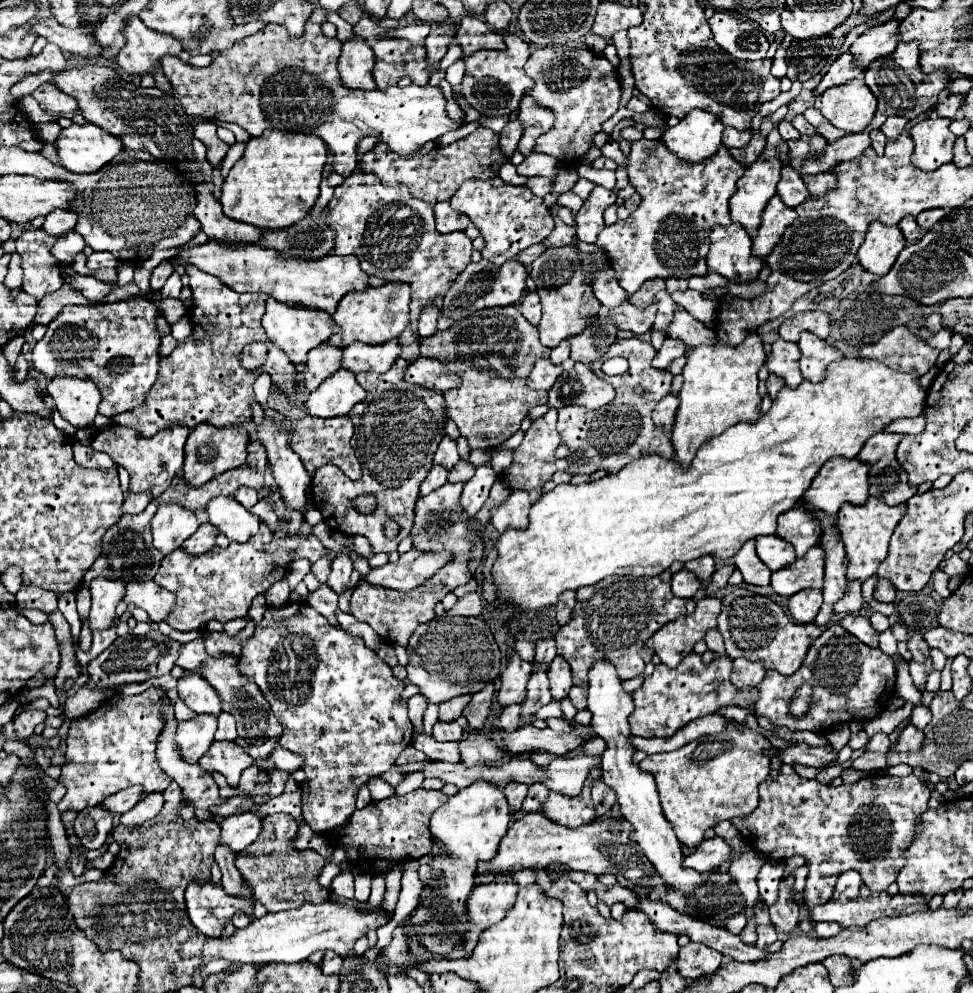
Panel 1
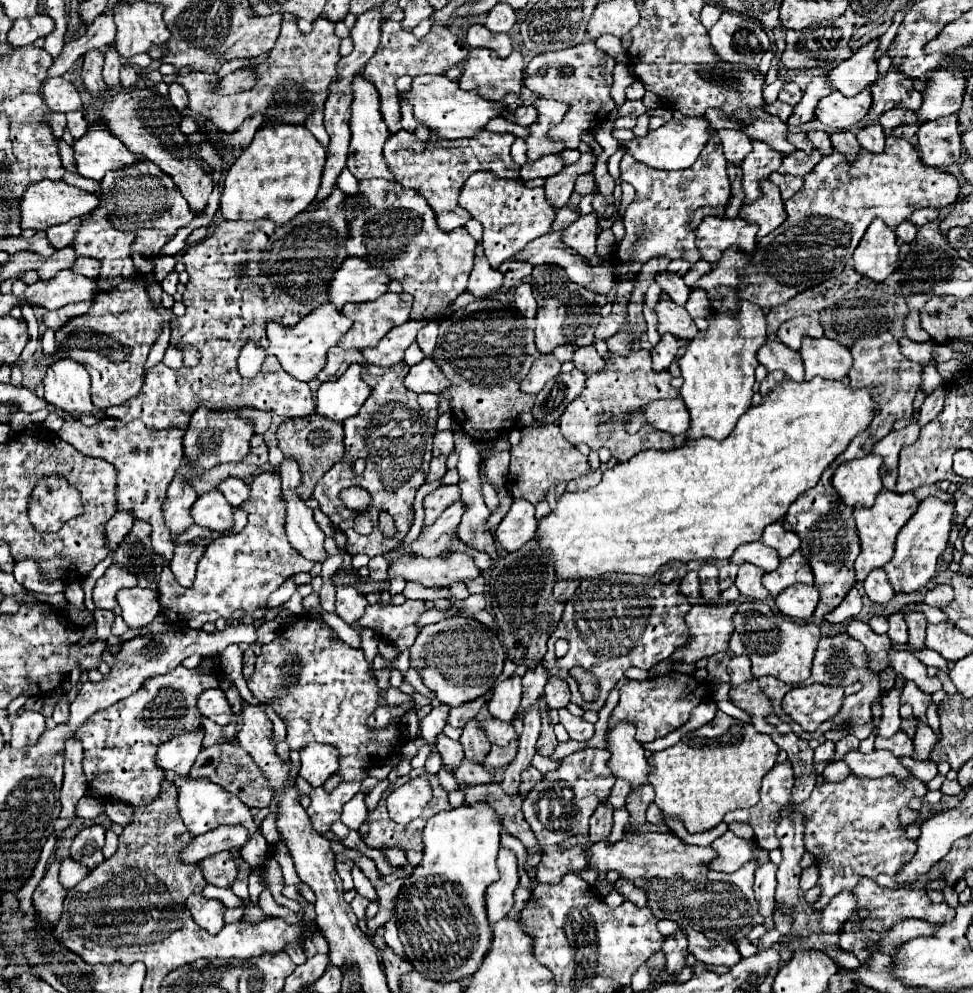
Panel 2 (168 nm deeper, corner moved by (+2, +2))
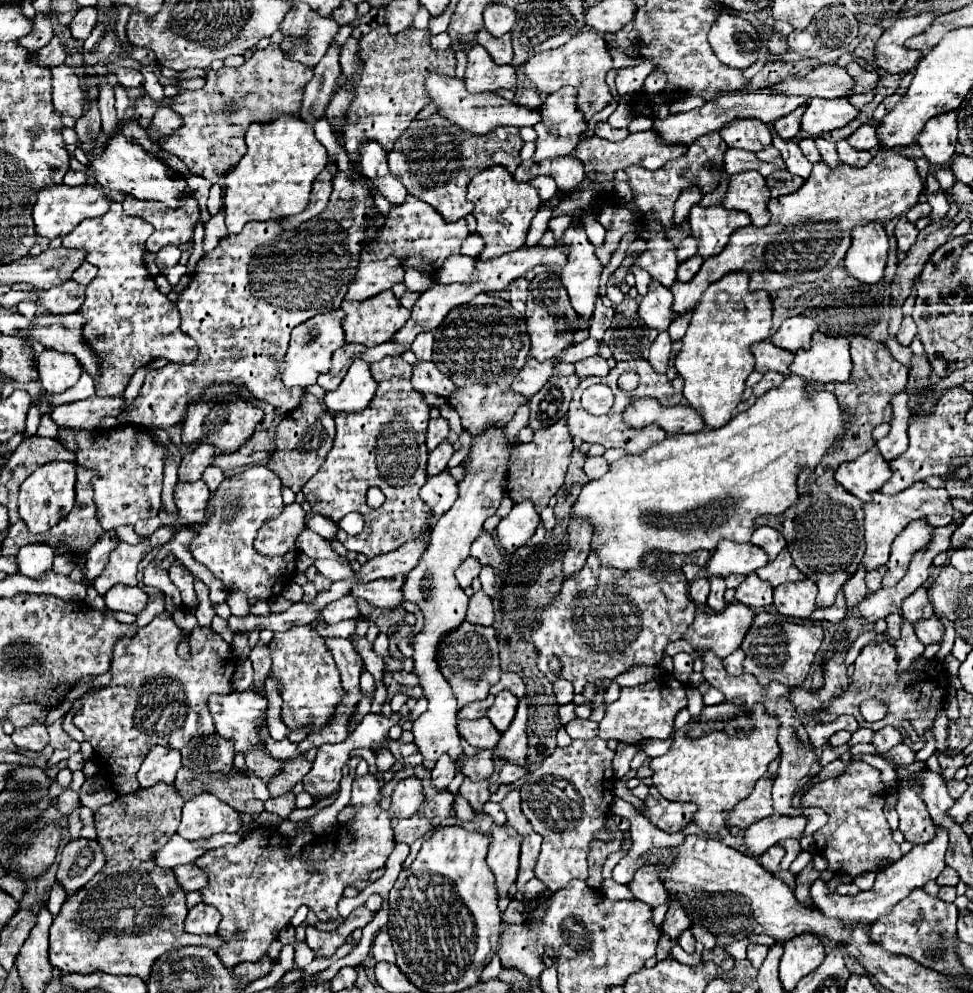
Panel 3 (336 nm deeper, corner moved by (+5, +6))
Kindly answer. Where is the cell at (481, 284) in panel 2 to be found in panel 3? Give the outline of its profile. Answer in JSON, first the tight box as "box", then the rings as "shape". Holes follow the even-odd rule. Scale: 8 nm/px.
{"box":[438,254,474,284],"shape":[[[452,254],[446,258],[438,272],[438,282],[440,284],[452,284],[452,282],[470,282],[474,274],[474,258],[466,258],[462,254]]]}

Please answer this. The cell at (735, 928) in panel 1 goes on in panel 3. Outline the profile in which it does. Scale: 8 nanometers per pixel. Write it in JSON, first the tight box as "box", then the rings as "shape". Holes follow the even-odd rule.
{"box":[748,944,768,969],"shape":[[[750,944],[748,946],[748,960],[752,962],[753,966],[759,969],[768,953],[768,947],[760,944]]]}

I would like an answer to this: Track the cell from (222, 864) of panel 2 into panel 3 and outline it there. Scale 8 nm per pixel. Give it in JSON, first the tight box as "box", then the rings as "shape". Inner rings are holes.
{"box":[174,864,206,892],"shape":[[[184,864],[184,866],[176,866],[174,868],[176,880],[182,888],[182,892],[194,892],[194,890],[202,890],[202,886],[206,886],[206,874],[202,874],[202,870],[198,870],[196,866]]]}

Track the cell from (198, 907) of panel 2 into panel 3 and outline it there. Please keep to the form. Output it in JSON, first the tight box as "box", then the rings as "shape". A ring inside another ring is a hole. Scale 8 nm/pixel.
{"box":[184,904,220,934],"shape":[[[198,904],[188,910],[184,928],[190,934],[216,934],[216,928],[220,924],[220,914],[206,904]]]}

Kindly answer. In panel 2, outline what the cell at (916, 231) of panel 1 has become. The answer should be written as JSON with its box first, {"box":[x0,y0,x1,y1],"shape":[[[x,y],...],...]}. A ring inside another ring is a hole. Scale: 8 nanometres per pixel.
{"box":[895,220,917,242],"shape":[[[903,220],[897,228],[895,228],[895,234],[903,240],[903,242],[913,242],[915,234],[917,234],[917,226],[913,226],[909,220]]]}

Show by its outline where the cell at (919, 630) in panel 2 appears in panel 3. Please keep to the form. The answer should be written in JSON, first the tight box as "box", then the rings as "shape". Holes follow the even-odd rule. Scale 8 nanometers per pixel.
{"box":[902,586,934,622],"shape":[[[928,586],[918,588],[912,596],[908,596],[902,602],[902,616],[910,622],[918,622],[922,618],[930,618],[934,614],[934,608],[928,600]]]}

